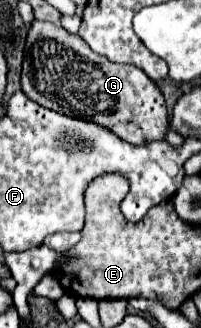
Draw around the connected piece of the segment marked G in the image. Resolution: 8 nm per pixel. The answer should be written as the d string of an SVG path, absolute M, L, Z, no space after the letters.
M34 20L34 24L28 30L26 54L22 64L22 92L30 100L38 100L38 104L44 108L50 108L70 118L94 122L110 130L112 134L118 134L122 140L130 144L138 144L138 146L148 140L162 140L170 126L162 92L140 68L130 64L114 64L108 58L94 54L80 36L70 34L62 26L56 26L50 22Z

